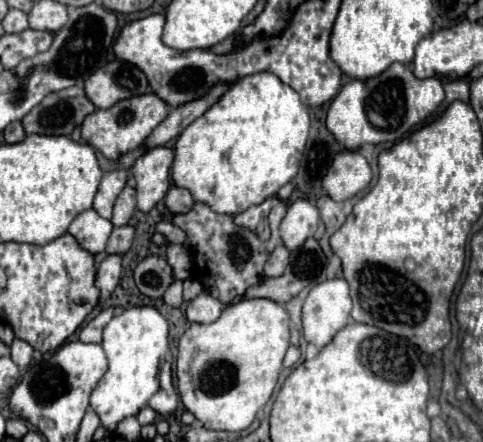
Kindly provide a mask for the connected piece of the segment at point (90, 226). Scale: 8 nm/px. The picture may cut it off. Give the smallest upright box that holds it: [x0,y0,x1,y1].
[68,208,112,254]

